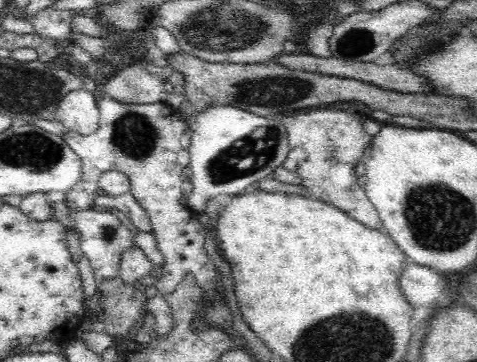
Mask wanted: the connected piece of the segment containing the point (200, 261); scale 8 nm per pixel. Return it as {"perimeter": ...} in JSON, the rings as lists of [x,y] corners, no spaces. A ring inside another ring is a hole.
{"perimeter":[[[105,94],[98,101],[100,121],[93,134],[83,135],[77,131],[67,131],[62,138],[82,162],[82,175],[79,183],[66,194],[65,202],[70,212],[91,210],[99,189],[99,178],[103,172],[118,170],[129,177],[130,194],[151,219],[152,232],[156,236],[158,249],[165,257],[161,270],[157,272],[156,288],[163,297],[171,294],[186,274],[193,274],[199,286],[205,291],[208,310],[204,323],[223,330],[236,338],[233,330],[233,317],[230,309],[215,295],[217,267],[207,257],[204,243],[206,231],[197,221],[196,215],[182,205],[184,199],[183,182],[187,179],[177,161],[177,154],[183,150],[180,138],[192,127],[192,122],[182,118],[182,112],[162,101],[151,104],[121,103]]]}

